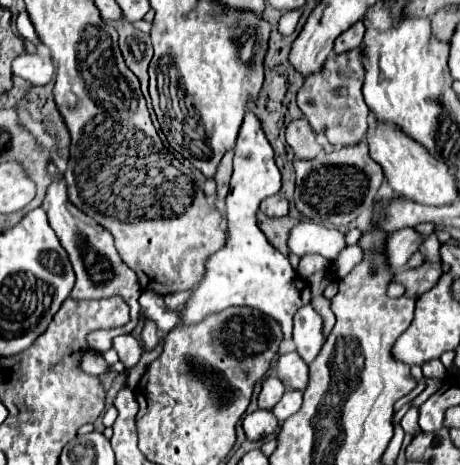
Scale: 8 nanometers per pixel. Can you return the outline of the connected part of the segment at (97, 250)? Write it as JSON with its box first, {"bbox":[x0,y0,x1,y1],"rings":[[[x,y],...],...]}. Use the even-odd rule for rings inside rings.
{"bbox":[42,178,140,354],"rings":[[[56,178],[56,182],[50,184],[46,200],[42,208],[48,214],[50,226],[56,232],[58,240],[62,242],[64,250],[68,252],[68,258],[72,262],[72,268],[76,272],[76,286],[72,290],[72,298],[108,298],[108,296],[120,296],[128,306],[130,306],[130,322],[122,328],[112,328],[112,330],[96,330],[88,336],[88,344],[92,350],[104,354],[106,350],[112,348],[112,338],[120,334],[130,334],[136,328],[138,322],[138,296],[140,296],[140,286],[134,270],[130,270],[122,258],[118,256],[114,248],[114,238],[110,230],[102,228],[96,220],[80,212],[66,196],[66,182],[64,178]]]}

